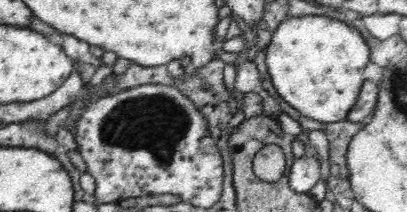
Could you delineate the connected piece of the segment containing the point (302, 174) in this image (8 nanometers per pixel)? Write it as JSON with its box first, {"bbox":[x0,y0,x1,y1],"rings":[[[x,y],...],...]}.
{"bbox":[286,154,320,194],"rings":[[[305,154],[299,158],[294,158],[291,168],[286,171],[289,179],[289,188],[294,193],[305,194],[320,181],[319,162],[313,155]]]}

